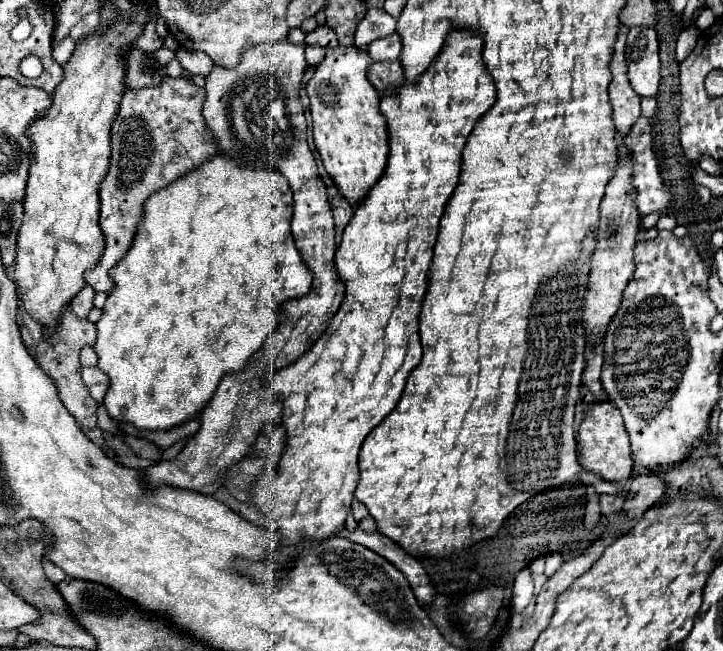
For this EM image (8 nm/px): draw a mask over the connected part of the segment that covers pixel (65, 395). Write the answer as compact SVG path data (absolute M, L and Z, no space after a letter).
M68 305L68 307L64 307L64 311L58 319L56 331L42 337L42 341L36 347L36 361L38 361L40 369L54 381L64 407L76 417L78 425L84 431L96 427L96 401L90 397L88 389L84 387L84 383L80 379L80 369L82 367L80 367L80 361L78 361L78 355L80 355L82 347L94 345L94 343L96 343L96 325L90 323L88 319L76 317L72 313L70 305Z

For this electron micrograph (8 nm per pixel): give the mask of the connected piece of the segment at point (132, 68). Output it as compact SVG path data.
M162 47L153 53L144 53L140 49L132 49L126 55L126 65L128 65L128 73L126 73L126 87L134 89L134 87L154 87L158 85L164 77L166 71L164 67L176 56L176 51Z

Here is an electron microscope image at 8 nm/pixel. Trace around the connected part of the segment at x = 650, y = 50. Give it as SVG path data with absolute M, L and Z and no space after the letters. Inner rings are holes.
M634 27L626 39L628 81L640 97L654 97L660 85L658 37L654 29Z

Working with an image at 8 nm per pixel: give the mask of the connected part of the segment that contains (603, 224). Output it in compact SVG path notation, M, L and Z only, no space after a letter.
M620 145L618 153L618 165L616 175L606 187L606 195L600 205L600 227L598 227L598 245L592 255L592 273L590 273L590 285L586 291L586 309L584 309L584 323L586 323L586 335L588 341L598 345L604 339L604 331L608 323L612 321L620 301L622 293L630 281L630 275L634 271L634 247L636 247L636 235L640 227L640 213L634 209L634 187L630 185L630 161L626 161L626 147Z

